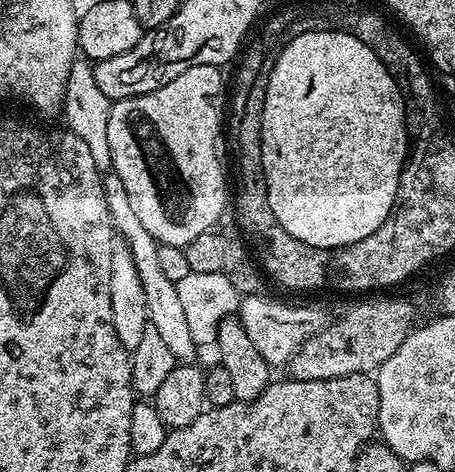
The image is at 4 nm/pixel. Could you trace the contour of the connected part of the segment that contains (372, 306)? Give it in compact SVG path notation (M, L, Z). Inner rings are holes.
M383 294L380 300L367 300L371 298L363 298L360 304L355 304L336 324L328 323L317 334L313 334L313 338L306 340L297 350L297 354L293 354L293 358L285 365L285 372L292 380L328 380L329 378L341 378L349 374L361 374L362 372L371 374L384 364L389 358L393 358L393 354L397 354L397 346L401 346L401 342L405 342L405 338L411 332L412 328L416 327L417 319L415 320L415 308L407 300L394 300L391 294Z

